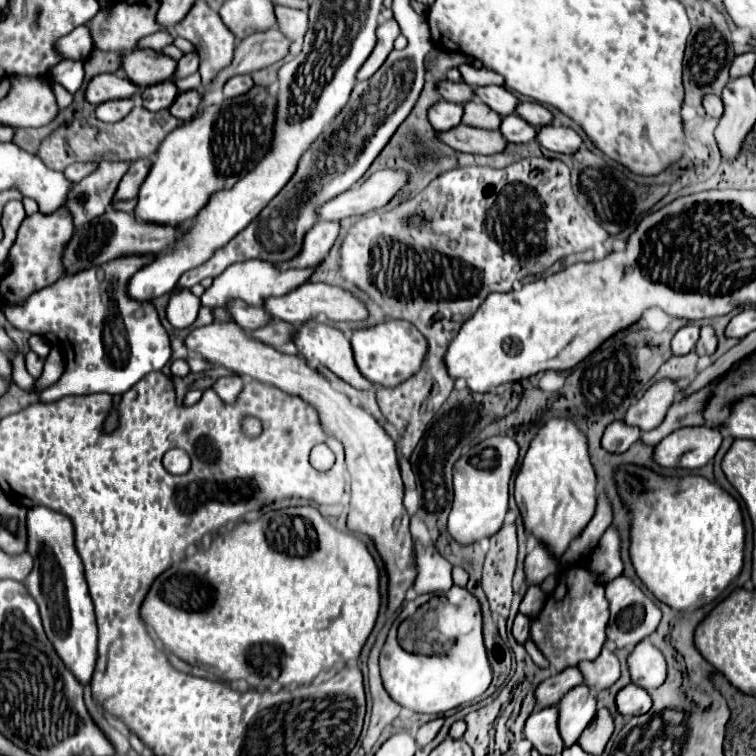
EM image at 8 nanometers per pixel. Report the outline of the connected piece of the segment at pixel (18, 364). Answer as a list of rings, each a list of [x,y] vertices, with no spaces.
[[[15,354],[15,356],[11,356],[11,362],[13,362],[13,382],[15,382],[21,390],[33,392],[37,380],[35,380],[33,376],[29,376],[29,372],[25,372],[23,354]]]

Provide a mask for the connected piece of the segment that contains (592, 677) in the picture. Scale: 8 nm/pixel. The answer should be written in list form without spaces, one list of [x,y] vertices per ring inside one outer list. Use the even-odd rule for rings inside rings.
[[[603,648],[599,658],[595,660],[585,660],[577,664],[577,668],[583,672],[585,684],[593,686],[591,690],[605,690],[619,678],[619,660],[613,654],[613,648]]]

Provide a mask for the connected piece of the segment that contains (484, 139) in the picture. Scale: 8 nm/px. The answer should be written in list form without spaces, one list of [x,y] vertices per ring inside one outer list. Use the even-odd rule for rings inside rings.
[[[459,124],[447,132],[435,132],[435,136],[439,136],[443,144],[455,148],[457,152],[467,154],[497,154],[507,144],[499,130],[481,130],[465,124]]]

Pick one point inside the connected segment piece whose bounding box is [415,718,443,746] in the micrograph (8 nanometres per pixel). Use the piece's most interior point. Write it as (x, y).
(427, 732)

